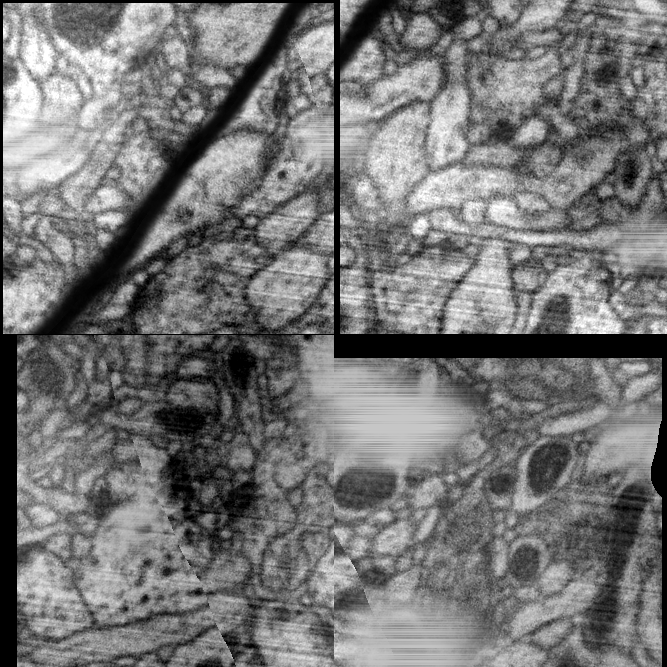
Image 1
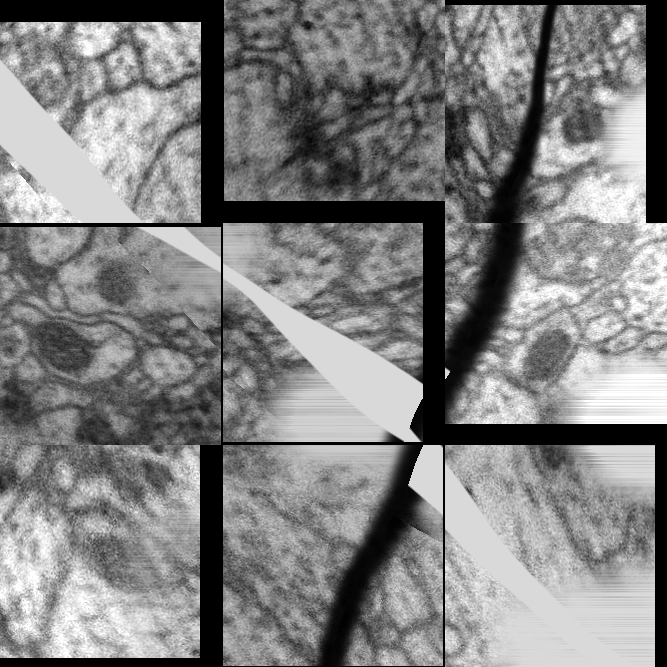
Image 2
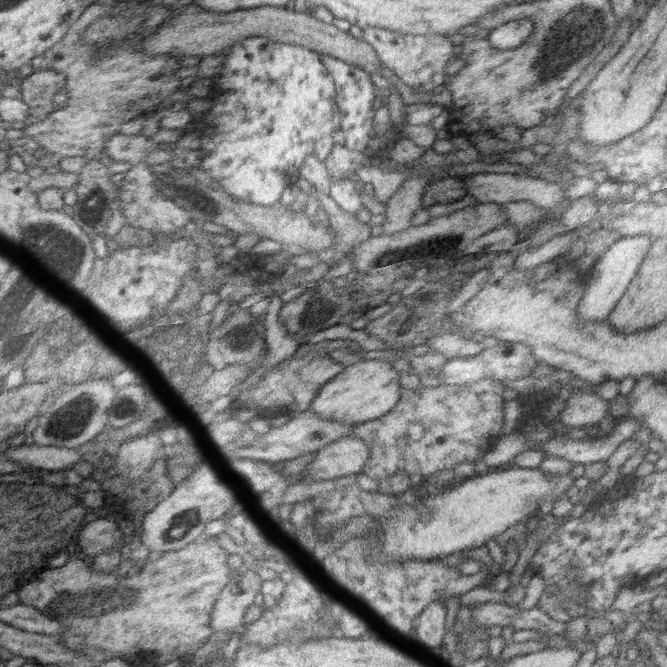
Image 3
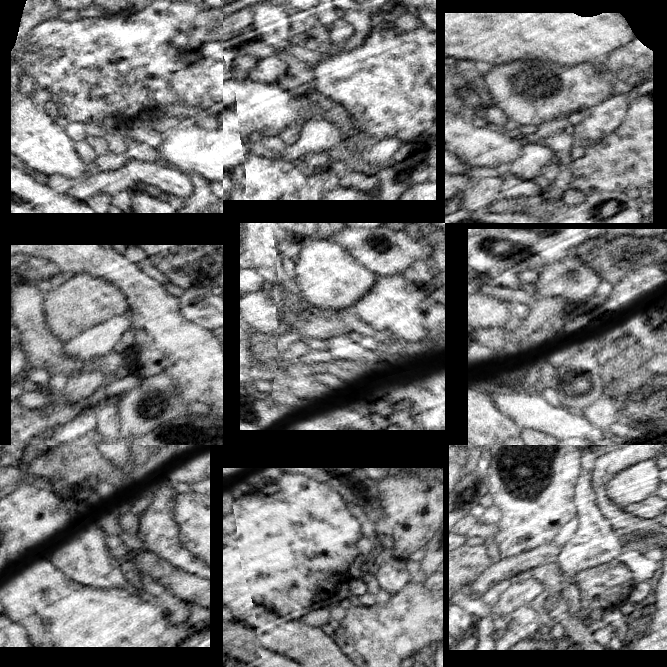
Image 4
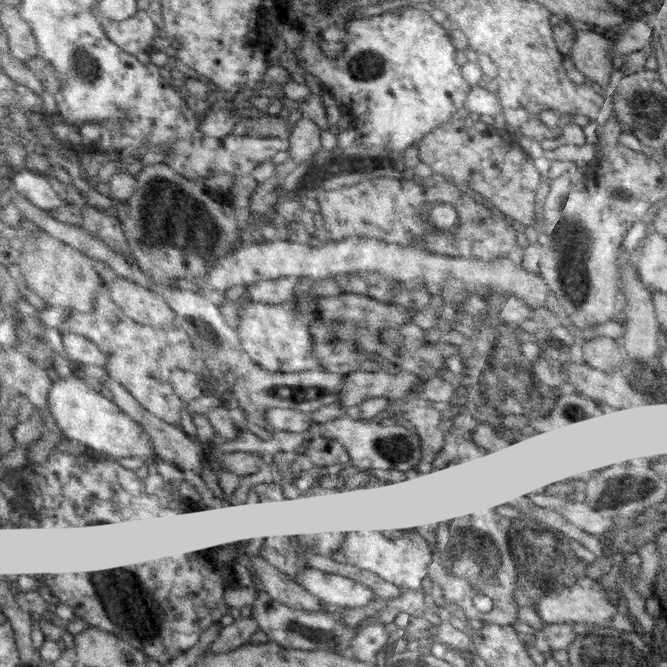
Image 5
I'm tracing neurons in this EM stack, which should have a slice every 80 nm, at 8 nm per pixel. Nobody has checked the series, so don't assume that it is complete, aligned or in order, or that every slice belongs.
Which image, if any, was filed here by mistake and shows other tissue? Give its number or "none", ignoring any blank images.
2

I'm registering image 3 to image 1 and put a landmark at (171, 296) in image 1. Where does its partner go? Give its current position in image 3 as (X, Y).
(459, 432)

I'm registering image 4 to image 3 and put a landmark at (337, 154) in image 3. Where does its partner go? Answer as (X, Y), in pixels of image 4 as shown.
(197, 480)

